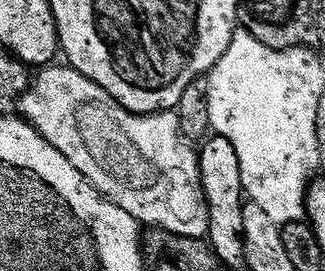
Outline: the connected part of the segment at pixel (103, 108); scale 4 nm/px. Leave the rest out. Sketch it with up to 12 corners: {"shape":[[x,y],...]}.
{"shape":[[70,65],[18,114],[103,198],[204,238],[196,148]]}

